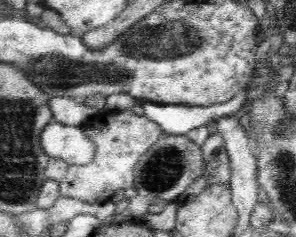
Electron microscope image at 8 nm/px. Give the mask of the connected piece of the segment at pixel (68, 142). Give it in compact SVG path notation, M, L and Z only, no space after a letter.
M48 123L40 135L40 144L49 158L61 158L69 165L91 163L96 154L95 142L80 126Z

